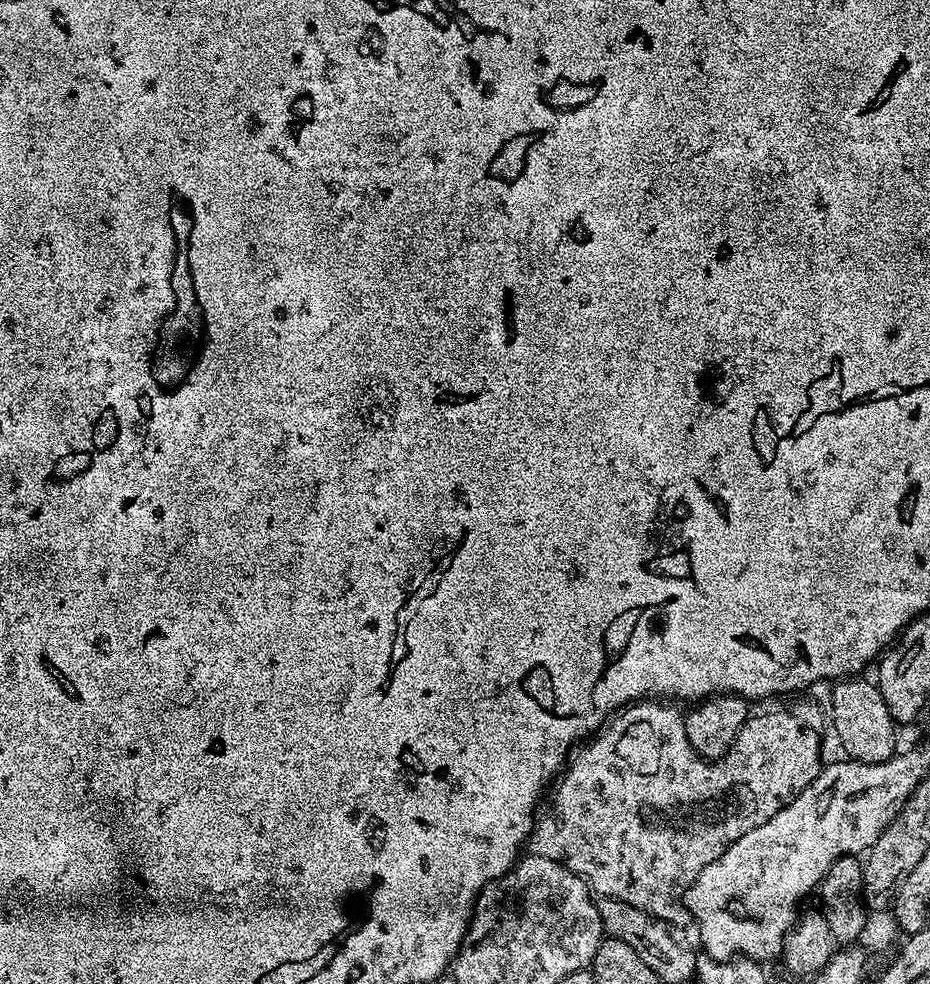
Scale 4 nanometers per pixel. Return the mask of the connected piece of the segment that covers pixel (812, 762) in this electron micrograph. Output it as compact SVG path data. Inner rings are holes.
M649 698L630 704L627 708L621 708L615 716L609 719L601 731L595 733L587 742L581 743L571 753L566 767L555 781L556 793L552 796L552 809L544 817L541 815L535 821L530 837L530 852L531 855L545 856L554 862L564 864L574 874L584 877L588 882L588 887L597 897L613 896L622 902L630 902L630 906L638 906L638 910L646 910L650 915L662 918L671 924L687 925L690 917L683 898L688 892L688 887L694 882L694 878L698 878L698 874L702 874L702 870L706 870L706 866L710 866L710 862L714 862L714 858L721 856L731 844L738 842L742 834L750 834L750 830L774 818L778 810L782 810L793 798L802 794L802 790L806 790L806 786L810 786L810 782L814 782L814 778L820 773L822 759L820 760L818 738L820 736L811 728L807 728L791 711L786 710L786 712L764 712L761 716L749 715L742 730L738 730L738 738L734 738L728 753L721 756L719 760L706 760L692 749L686 738L685 713L671 706L676 707L671 703Z

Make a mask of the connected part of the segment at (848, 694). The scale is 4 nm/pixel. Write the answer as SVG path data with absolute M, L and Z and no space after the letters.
M845 678L835 681L832 688L832 716L830 712L830 726L836 731L836 736L840 739L840 744L844 747L843 755L850 760L866 762L867 764L877 764L886 762L891 756L895 756L898 751L896 745L896 731L898 725L893 720L890 710L886 710L886 702L882 702L880 689L876 687L871 679L864 678Z

